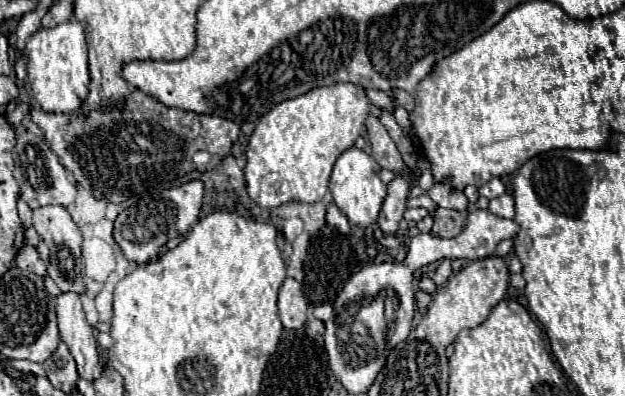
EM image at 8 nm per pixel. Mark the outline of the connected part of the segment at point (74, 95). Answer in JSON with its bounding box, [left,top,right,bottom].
[27,20,89,112]

